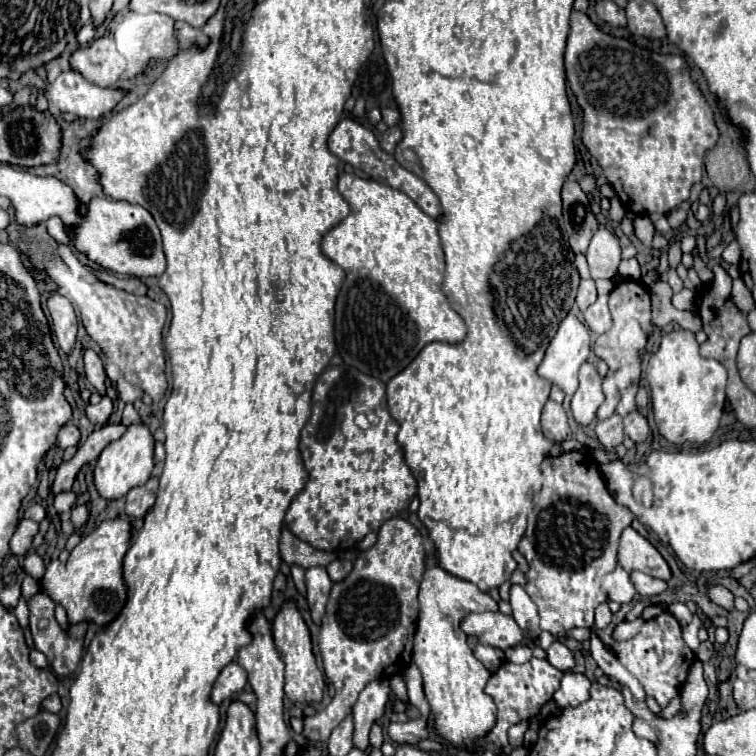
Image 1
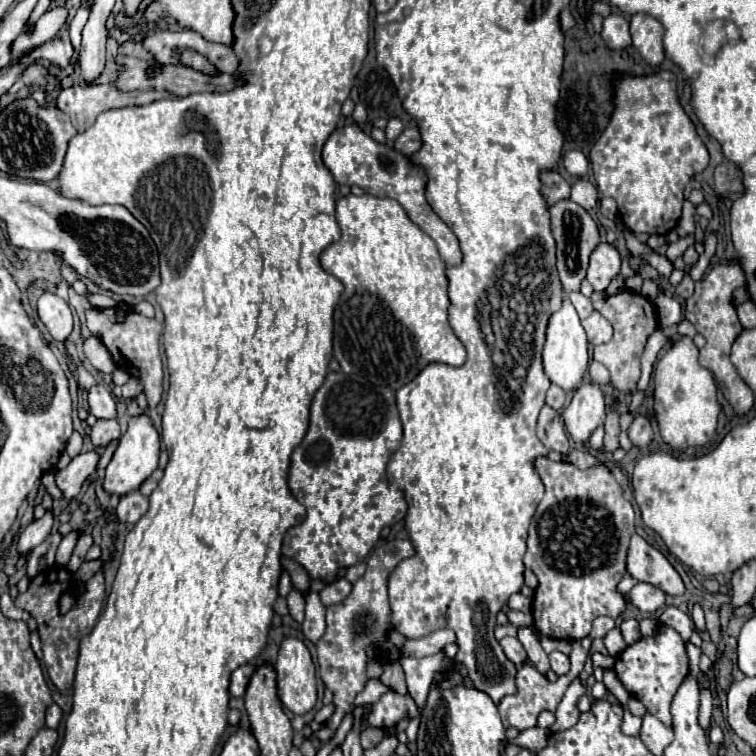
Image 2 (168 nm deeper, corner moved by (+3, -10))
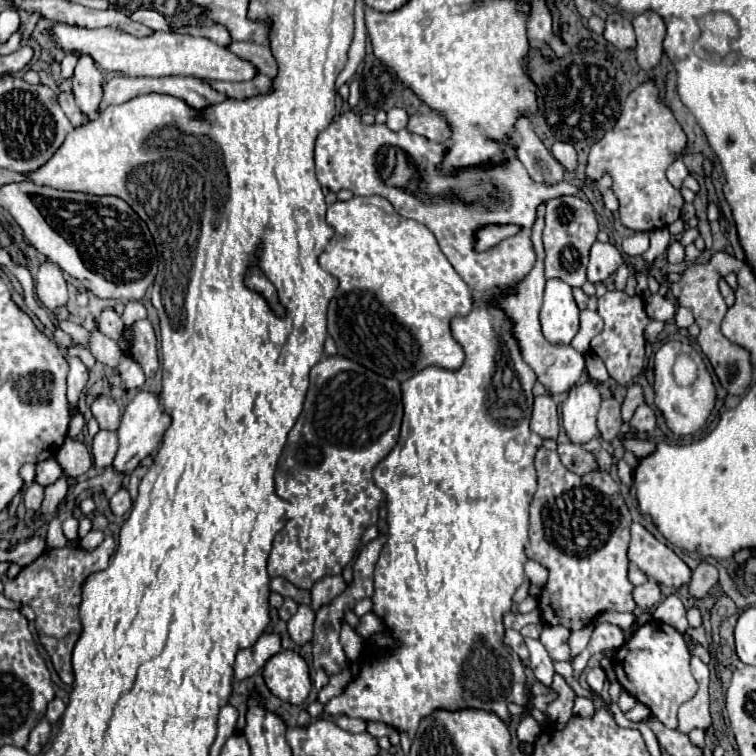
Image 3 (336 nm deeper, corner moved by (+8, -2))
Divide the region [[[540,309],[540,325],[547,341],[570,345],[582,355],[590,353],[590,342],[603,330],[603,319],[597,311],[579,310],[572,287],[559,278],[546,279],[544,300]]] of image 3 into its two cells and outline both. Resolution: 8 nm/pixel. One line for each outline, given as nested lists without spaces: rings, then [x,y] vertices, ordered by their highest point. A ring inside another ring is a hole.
[[[559,278],[546,279],[540,325],[547,341],[570,345],[579,330],[580,310],[572,287]]]
[[[588,309],[580,311],[580,323],[577,334],[573,337],[570,346],[582,355],[590,353],[590,342],[594,336],[603,330],[603,319],[597,311]]]

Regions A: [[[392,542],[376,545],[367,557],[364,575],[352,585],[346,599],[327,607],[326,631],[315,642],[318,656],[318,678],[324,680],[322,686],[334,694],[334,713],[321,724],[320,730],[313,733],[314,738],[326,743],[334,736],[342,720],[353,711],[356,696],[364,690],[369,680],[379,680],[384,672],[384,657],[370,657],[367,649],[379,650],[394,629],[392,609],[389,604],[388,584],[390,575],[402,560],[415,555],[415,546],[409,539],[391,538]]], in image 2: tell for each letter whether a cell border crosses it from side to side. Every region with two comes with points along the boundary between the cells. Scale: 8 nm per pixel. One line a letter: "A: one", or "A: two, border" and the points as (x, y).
A: one

